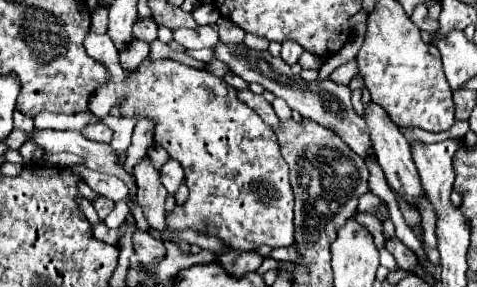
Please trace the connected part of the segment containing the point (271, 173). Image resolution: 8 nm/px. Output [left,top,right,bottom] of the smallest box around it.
[85,33,295,251]

